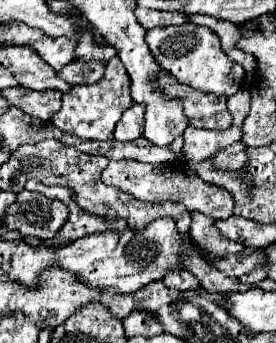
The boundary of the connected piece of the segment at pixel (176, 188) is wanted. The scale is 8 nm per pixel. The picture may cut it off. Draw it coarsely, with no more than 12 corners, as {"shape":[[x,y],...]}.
{"shape":[[110,162],[102,182],[144,202],[182,202],[214,220],[234,198],[186,164]]}

